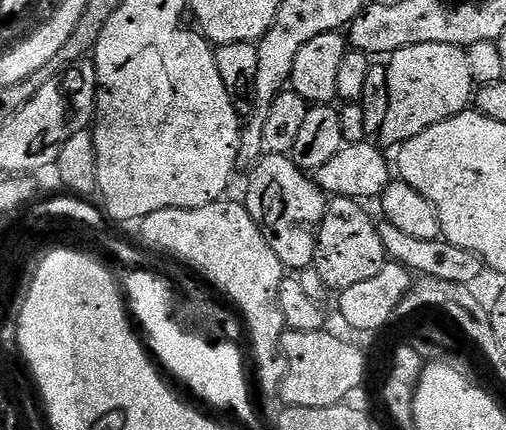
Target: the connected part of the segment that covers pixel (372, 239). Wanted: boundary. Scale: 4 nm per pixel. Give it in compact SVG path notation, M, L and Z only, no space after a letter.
M334 197L326 204L325 214L317 232L315 259L311 268L317 272L319 279L323 279L323 283L327 283L327 287L331 291L355 287L355 283L364 283L365 280L372 279L374 275L379 275L379 271L383 271L383 267L387 263L383 239L379 239L377 230L378 222L373 221L372 215L361 205L364 204L356 197Z

